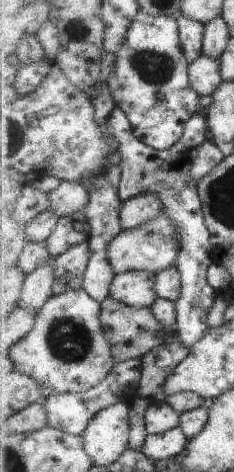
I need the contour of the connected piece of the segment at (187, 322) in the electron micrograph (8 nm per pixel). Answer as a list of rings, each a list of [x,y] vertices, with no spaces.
[[[120,107],[114,110],[111,120],[111,130],[115,134],[121,156],[123,176],[121,181],[121,198],[129,201],[140,194],[158,194],[163,199],[167,214],[175,218],[175,224],[181,232],[181,254],[177,262],[183,282],[181,298],[176,302],[178,306],[178,322],[175,330],[179,330],[176,340],[185,346],[195,346],[209,333],[209,312],[217,302],[218,291],[211,286],[209,273],[213,258],[211,250],[214,247],[210,226],[207,226],[206,214],[199,190],[200,183],[191,176],[195,160],[199,158],[199,150],[203,144],[210,141],[210,124],[206,112],[197,113],[187,122],[186,133],[173,148],[157,150],[143,142],[133,132],[133,126],[127,118],[125,110]]]

